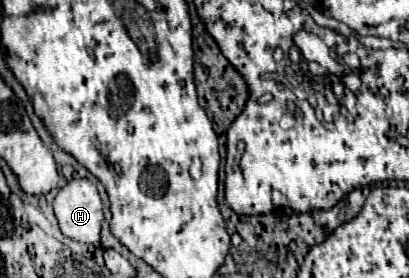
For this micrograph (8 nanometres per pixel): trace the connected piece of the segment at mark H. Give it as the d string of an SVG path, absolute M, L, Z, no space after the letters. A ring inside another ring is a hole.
M89 179L69 181L59 189L53 207L63 235L89 245L100 243L103 205Z

